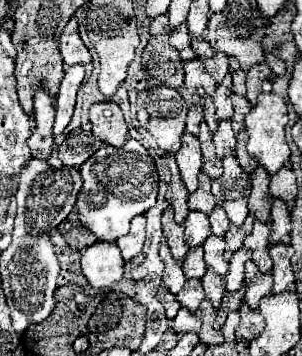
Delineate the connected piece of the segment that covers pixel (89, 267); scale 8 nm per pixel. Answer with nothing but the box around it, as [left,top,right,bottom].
[81,241,123,289]

